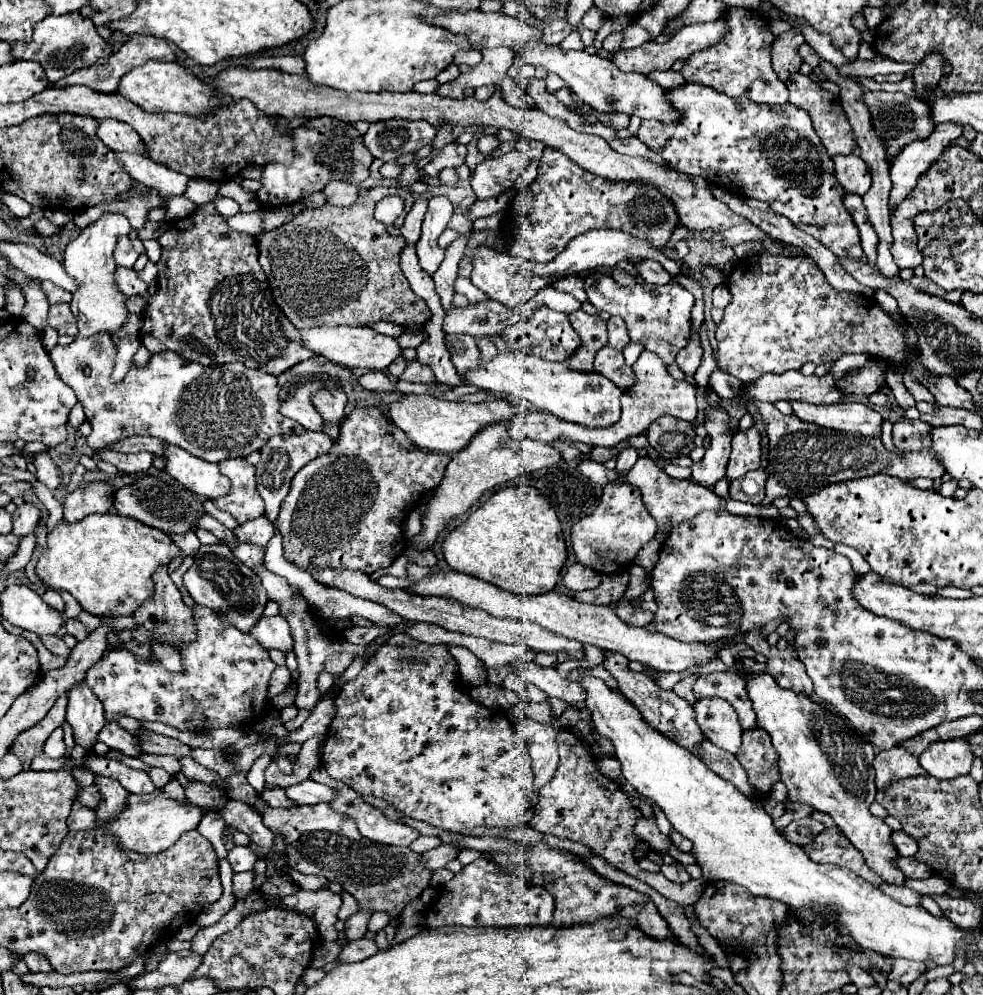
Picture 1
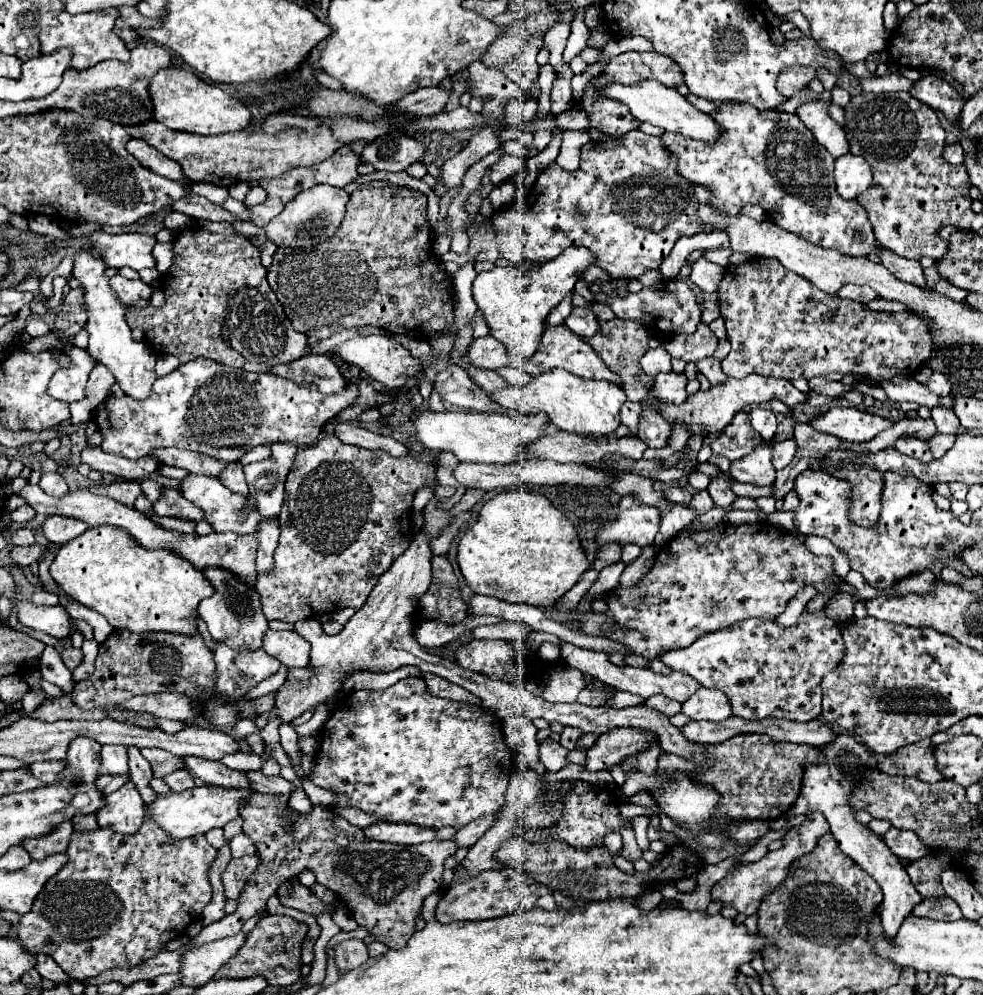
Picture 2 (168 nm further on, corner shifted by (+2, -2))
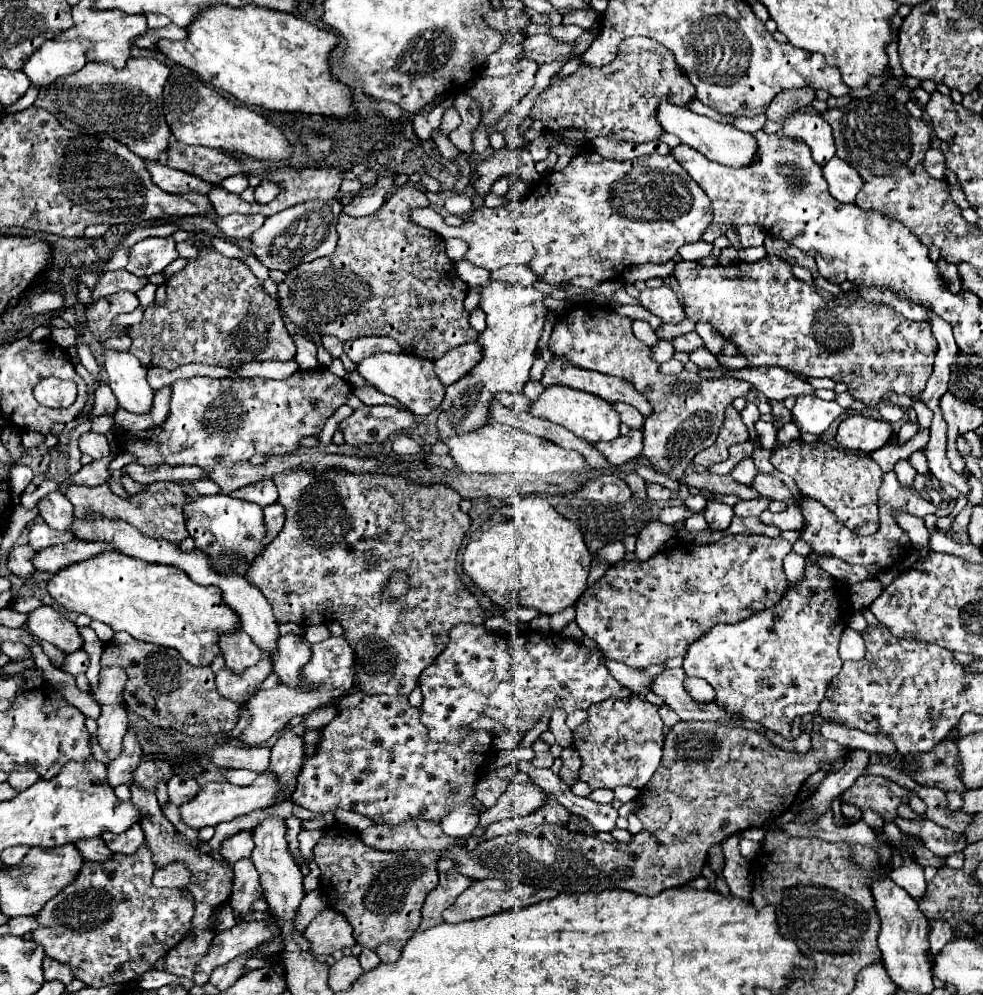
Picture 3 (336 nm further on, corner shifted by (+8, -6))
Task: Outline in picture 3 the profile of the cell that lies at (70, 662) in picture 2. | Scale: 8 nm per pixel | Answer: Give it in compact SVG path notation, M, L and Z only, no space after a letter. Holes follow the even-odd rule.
M80 649L80 651L76 651L76 653L66 655L66 661L62 663L62 671L70 673L70 675L80 675L80 673L86 673L88 665L90 665L88 653Z

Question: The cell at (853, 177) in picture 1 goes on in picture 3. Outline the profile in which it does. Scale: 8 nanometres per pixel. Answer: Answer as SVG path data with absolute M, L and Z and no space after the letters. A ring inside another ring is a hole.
M834 157L826 167L824 167L824 177L830 187L830 195L842 203L854 203L856 193L862 189L862 179L860 175L842 159Z

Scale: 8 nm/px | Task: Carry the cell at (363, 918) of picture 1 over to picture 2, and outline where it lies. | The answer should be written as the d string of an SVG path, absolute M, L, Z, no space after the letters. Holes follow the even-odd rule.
M346 939L340 945L334 947L334 959L336 959L336 967L340 973L346 973L358 965L362 965L364 961L368 961L368 951L364 941L360 939Z

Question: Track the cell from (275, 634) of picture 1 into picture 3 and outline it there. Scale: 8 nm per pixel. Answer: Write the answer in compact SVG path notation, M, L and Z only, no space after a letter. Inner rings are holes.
M284 635L278 641L278 653L274 657L274 673L286 687L308 691L302 681L302 667L310 661L310 643L298 635Z

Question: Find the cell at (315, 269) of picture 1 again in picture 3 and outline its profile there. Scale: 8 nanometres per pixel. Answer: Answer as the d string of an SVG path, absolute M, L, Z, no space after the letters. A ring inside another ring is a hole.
M404 185L368 217L356 219L340 215L340 241L336 251L324 259L302 263L286 273L286 281L278 285L282 311L304 333L334 335L340 341L362 335L392 337L404 353L418 355L428 361L440 359L452 347L476 341L478 333L470 327L468 311L464 309L468 285L458 277L454 261L446 255L444 239L434 231L414 225L408 217L412 209L426 205L426 193L414 185Z

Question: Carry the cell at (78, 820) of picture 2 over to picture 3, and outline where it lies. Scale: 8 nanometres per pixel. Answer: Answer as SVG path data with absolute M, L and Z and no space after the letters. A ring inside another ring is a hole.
M84 839L84 843L76 843L76 847L90 861L104 863L104 861L108 861L108 859L114 857L112 851L108 851L108 847L106 847L106 843L102 839Z

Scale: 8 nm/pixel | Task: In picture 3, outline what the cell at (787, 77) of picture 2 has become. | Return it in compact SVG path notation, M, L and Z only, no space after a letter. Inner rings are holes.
M802 87L796 91L784 91L784 93L776 95L776 99L772 101L772 107L768 107L768 111L766 111L766 117L770 121L778 121L792 111L808 107L812 101L814 101L814 91L808 87Z

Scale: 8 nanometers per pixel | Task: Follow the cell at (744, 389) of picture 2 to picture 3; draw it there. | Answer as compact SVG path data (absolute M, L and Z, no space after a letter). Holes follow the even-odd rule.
M578 303L568 307L554 325L550 351L578 369L592 369L630 381L652 403L654 413L644 423L644 447L640 455L648 459L658 473L672 481L682 479L696 453L716 443L718 431L724 423L724 409L736 397L744 397L752 387L750 383L732 377L706 379L690 371L680 375L662 375L660 363L650 359L652 349L634 337L632 319L596 303Z

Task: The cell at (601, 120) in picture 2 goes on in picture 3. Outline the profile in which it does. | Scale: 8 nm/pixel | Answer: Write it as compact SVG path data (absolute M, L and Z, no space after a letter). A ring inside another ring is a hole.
M632 37L624 39L618 47L618 55L610 65L592 67L580 65L568 77L556 77L538 97L530 111L530 119L538 119L544 123L546 131L558 133L562 139L570 141L592 141L596 137L608 137L614 141L630 141L630 143L646 143L658 139L664 129L656 121L658 105L668 101L672 105L686 107L696 99L696 87L688 81L686 73L676 65L674 55L660 47L660 43L632 43Z

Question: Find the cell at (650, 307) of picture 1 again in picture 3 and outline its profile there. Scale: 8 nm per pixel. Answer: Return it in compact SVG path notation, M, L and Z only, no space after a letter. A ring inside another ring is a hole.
M662 285L658 289L644 289L640 293L640 301L650 313L658 315L664 323L680 323L686 319L684 307L668 285Z

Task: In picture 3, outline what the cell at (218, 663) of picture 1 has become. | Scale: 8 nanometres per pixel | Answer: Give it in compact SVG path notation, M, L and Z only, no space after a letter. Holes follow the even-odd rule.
M260 659L258 665L254 665L252 669L248 669L248 675L232 675L232 671L222 669L216 675L216 685L222 697L236 701L236 703L244 703L248 701L256 691L258 685L272 673L272 665L268 659Z

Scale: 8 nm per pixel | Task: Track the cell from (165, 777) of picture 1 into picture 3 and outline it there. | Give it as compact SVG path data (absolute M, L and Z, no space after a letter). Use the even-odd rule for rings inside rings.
M172 777L168 781L168 795L170 795L170 801L174 805L184 805L188 801L192 801L192 797L196 797L200 791L200 785L196 783L196 779L184 779L184 777Z

